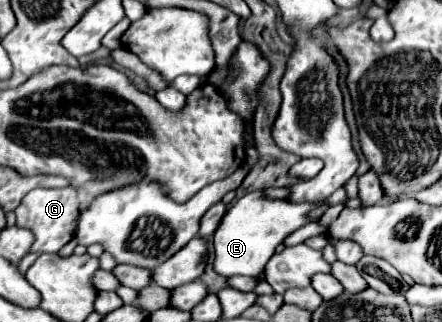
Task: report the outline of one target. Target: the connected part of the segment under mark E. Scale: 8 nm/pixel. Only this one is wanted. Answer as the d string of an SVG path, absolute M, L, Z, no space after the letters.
M260 191L246 193L226 211L214 233L214 271L224 277L260 277L268 259L274 255L274 249L284 241L284 237L308 223L306 215L310 209L312 205L308 203L298 205L290 201L264 199Z

